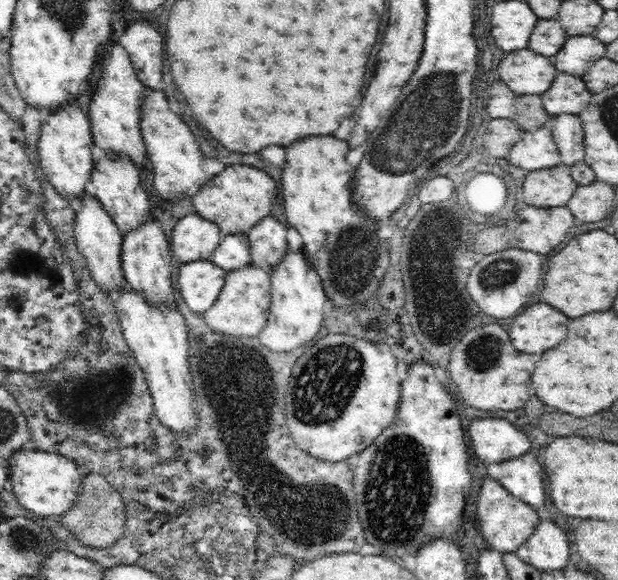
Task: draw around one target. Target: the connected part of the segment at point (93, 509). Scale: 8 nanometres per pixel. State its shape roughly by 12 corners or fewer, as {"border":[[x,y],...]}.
{"border":[[103,473],[87,474],[60,521],[91,547],[113,545],[126,507]]}

